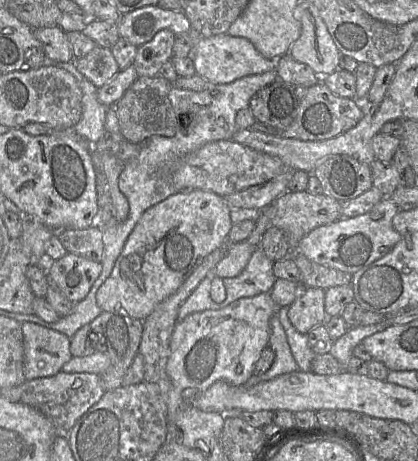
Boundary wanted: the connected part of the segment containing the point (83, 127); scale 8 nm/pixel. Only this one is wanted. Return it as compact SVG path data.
M45 57L43 65L59 67L75 77L82 90L83 97L82 116L73 130L80 138L91 144L98 142L105 135L108 110L108 107L100 103L97 98L98 88L78 71L74 61L59 62Z

